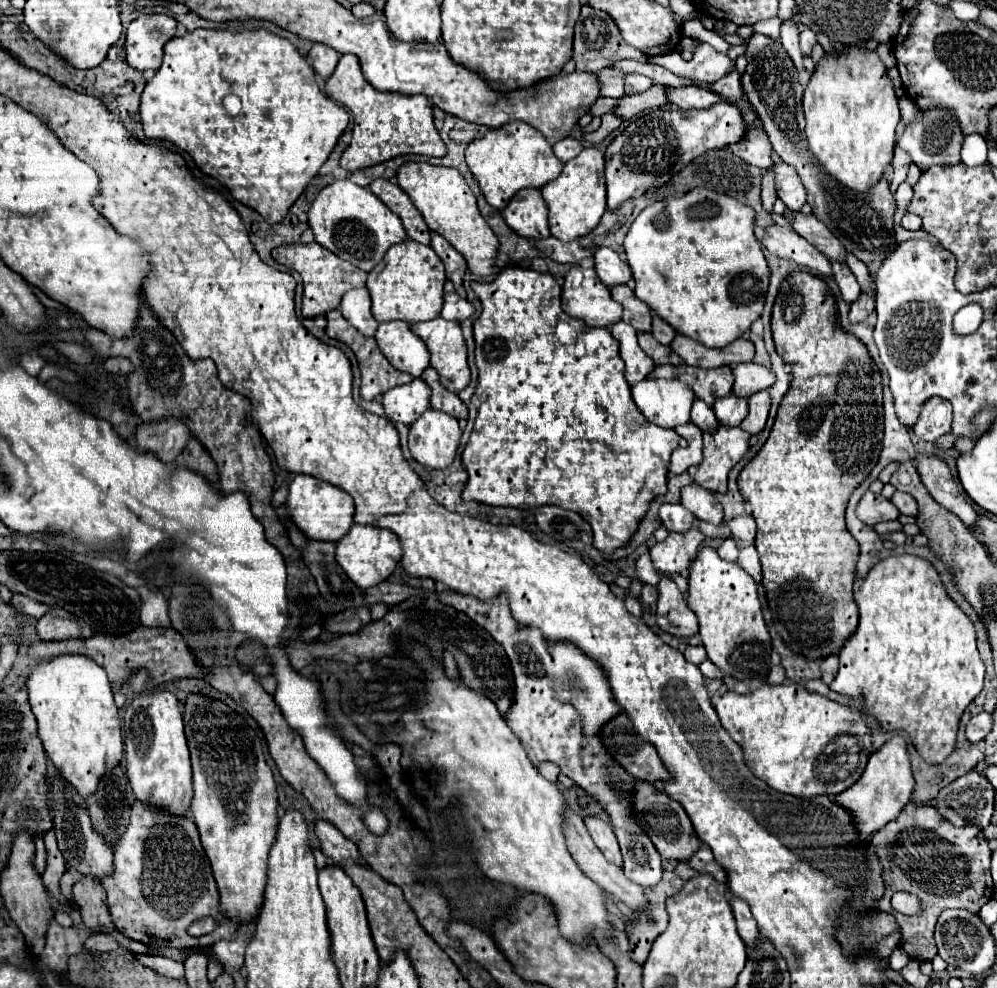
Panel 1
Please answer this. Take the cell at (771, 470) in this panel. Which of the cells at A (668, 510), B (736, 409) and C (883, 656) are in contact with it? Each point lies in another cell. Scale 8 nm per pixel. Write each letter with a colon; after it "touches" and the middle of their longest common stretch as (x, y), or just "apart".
A: apart
B: apart
C: touches (857, 622)

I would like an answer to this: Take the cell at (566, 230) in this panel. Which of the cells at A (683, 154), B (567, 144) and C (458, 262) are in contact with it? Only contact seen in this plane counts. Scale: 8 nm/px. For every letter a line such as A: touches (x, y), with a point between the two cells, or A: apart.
A: touches (604, 181)
B: touches (575, 156)
C: apart

